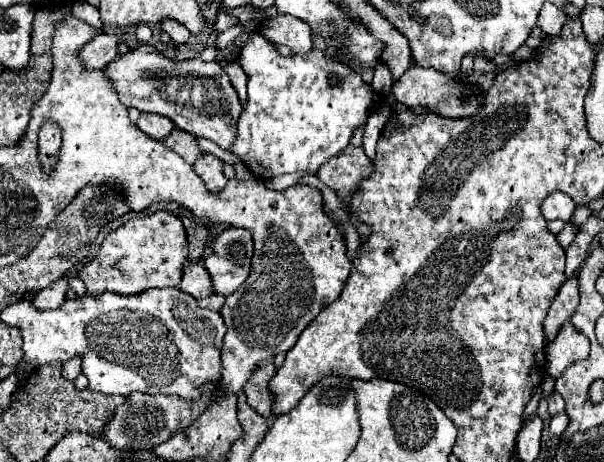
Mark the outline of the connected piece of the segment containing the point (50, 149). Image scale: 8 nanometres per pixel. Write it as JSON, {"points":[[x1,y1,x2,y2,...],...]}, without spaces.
{"points":[[55,122,43,124,39,132,39,162,41,166,51,172,59,160,59,148,61,148,61,130]]}

